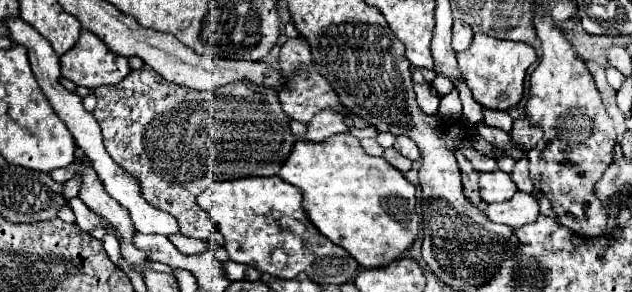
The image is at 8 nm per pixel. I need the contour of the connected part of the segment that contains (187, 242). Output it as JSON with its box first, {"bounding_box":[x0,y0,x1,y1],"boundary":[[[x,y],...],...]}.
{"bounding_box":[168,233,212,253],"boundary":[[[180,233],[169,235],[168,239],[181,253],[204,253],[204,249],[212,249],[208,241],[194,241],[194,239],[182,237]]]}

